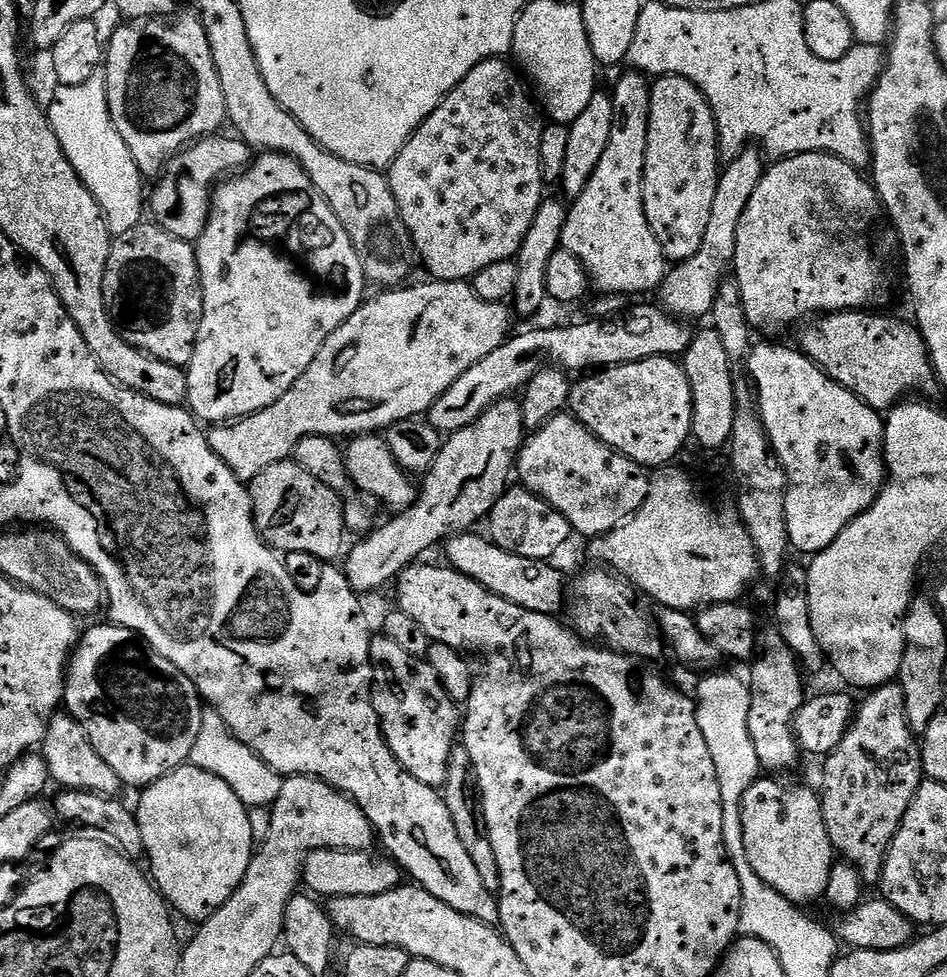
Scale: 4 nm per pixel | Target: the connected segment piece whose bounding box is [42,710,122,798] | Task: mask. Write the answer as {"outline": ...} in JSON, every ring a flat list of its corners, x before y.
{"outline":[[57,711,51,722,48,723,42,745,42,755,48,764,49,777,55,783,57,780,61,784,59,786,61,789,93,792,109,798,121,795,119,792,122,791,122,785,118,774,114,774,114,770,110,770,110,766,106,766,106,762,102,762,98,750,94,750,94,746,86,734,86,730,82,730,80,723,68,715,67,711]]}

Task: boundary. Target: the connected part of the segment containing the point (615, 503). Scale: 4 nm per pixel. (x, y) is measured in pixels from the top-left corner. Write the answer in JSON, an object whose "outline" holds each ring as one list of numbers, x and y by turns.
{"outline":[[571,414,555,416,525,439,515,471,518,473,518,480,520,476,519,483,523,487,554,505,570,522,573,533,577,537,584,536,583,538,605,536,620,527,625,520,629,520,640,509,642,502,646,502,650,483,649,473,642,465,603,444,586,425,578,422]]}

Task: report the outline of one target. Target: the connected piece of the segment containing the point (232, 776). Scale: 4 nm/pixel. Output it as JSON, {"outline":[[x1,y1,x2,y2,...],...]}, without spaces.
{"outline":[[211,706,205,707,202,714,202,730,198,730,198,742,194,742,190,763,195,768,222,778,222,782,226,782,226,786,230,786,230,790,234,790,242,803,252,810,271,806,278,798,285,781,285,777,279,776,266,762,262,762,257,752,243,744,228,729,226,722,222,722,220,713]]}

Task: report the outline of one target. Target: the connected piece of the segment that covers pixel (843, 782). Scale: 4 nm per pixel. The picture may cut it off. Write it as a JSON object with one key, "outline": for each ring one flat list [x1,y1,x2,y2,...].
{"outline":[[899,682,890,684,883,684,880,688,873,688,867,693,868,696,864,701,859,701,858,711,855,713,854,719,848,726,848,732,842,738,842,742,836,747,830,755,823,761,824,764,824,792,822,791,822,799,820,805,822,806,822,814,826,822,826,834,830,834,830,842,833,849,837,853,840,852,847,863,852,864,858,871,860,876,864,879,865,885,876,886,880,883,880,875,884,872,884,863,888,857,888,851,892,845,894,834,898,834,898,826,902,822,902,818,913,807,912,804,916,800,916,795,920,792,920,783,925,783,926,777,924,774,924,763,920,757,920,744,918,743,918,736,912,732,907,720,906,702,904,701,904,694,902,686]]}

